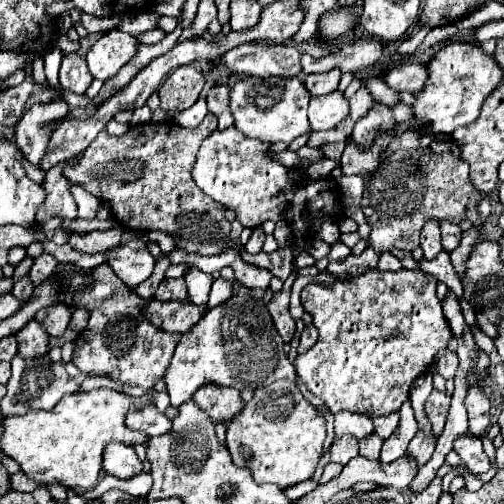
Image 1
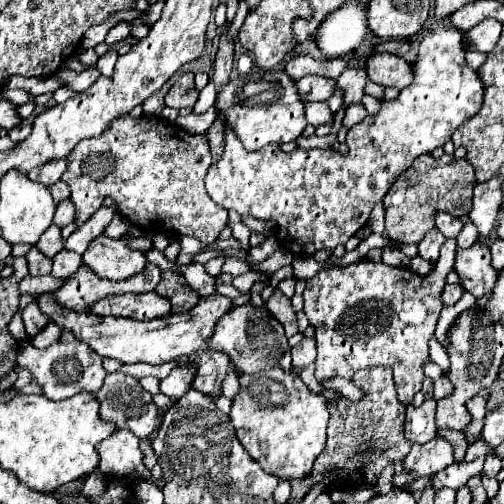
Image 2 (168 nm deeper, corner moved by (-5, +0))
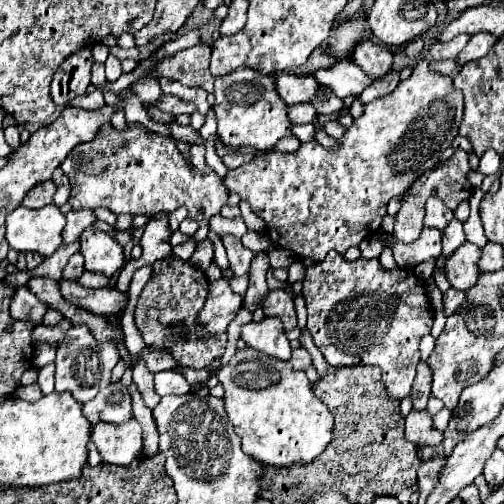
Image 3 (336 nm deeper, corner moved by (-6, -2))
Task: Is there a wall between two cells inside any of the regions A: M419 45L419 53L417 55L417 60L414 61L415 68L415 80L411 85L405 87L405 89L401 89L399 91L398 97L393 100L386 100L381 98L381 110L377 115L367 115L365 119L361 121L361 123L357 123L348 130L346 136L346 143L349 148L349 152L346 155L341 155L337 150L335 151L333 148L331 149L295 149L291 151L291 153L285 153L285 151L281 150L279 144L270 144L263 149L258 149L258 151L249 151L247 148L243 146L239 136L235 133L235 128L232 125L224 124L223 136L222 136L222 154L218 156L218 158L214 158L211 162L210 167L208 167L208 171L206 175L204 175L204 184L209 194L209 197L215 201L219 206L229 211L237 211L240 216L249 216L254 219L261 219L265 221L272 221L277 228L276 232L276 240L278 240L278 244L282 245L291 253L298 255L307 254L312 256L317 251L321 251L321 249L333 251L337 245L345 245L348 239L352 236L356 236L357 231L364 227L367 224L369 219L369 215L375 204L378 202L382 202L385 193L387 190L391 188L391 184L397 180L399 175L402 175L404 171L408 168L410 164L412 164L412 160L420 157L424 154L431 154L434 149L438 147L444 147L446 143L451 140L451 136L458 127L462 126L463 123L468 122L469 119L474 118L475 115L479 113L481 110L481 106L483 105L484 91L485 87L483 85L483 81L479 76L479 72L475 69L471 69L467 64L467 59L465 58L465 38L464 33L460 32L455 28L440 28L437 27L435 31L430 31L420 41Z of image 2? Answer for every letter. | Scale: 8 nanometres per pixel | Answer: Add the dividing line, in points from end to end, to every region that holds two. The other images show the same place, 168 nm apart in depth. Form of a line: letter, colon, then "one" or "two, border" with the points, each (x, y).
A: one

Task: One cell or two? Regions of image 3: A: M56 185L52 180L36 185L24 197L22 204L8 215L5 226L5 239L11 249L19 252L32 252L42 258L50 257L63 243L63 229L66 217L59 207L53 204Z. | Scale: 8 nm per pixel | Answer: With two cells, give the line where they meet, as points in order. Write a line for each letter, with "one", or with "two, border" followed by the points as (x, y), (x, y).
A: two, border (20, 204), (27, 208), (39, 208), (46, 204), (52, 204)

